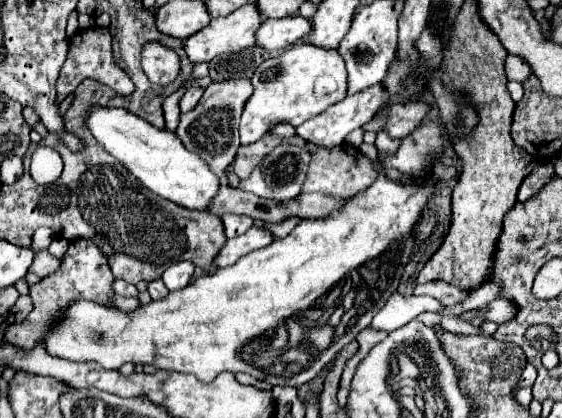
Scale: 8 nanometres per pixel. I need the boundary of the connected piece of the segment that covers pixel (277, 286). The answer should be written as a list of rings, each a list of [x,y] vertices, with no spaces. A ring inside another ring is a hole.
[[[454,94],[454,100],[460,106],[454,130],[446,130],[444,124],[424,120],[424,124],[400,140],[400,146],[394,154],[382,160],[382,172],[374,184],[346,198],[346,204],[340,210],[334,210],[324,218],[302,220],[286,238],[274,240],[270,246],[242,256],[236,264],[218,268],[216,272],[190,282],[186,288],[170,292],[164,300],[152,300],[136,312],[124,312],[120,308],[106,308],[90,300],[78,300],[70,304],[64,320],[46,338],[46,350],[52,356],[66,360],[94,360],[102,368],[120,368],[124,362],[154,364],[162,370],[194,374],[202,382],[214,380],[214,376],[224,370],[248,372],[250,376],[272,386],[300,386],[312,380],[346,344],[358,336],[358,332],[370,326],[376,312],[380,312],[386,300],[398,290],[404,268],[414,252],[414,228],[418,226],[418,220],[422,220],[436,192],[436,184],[428,182],[432,166],[448,146],[452,146],[456,140],[464,140],[478,122],[478,112],[464,94]],[[388,168],[396,168],[412,182],[402,184],[386,178],[384,170]],[[292,320],[306,328],[318,326],[320,346],[312,344],[312,340],[304,336],[302,340],[292,342],[286,326]]]

